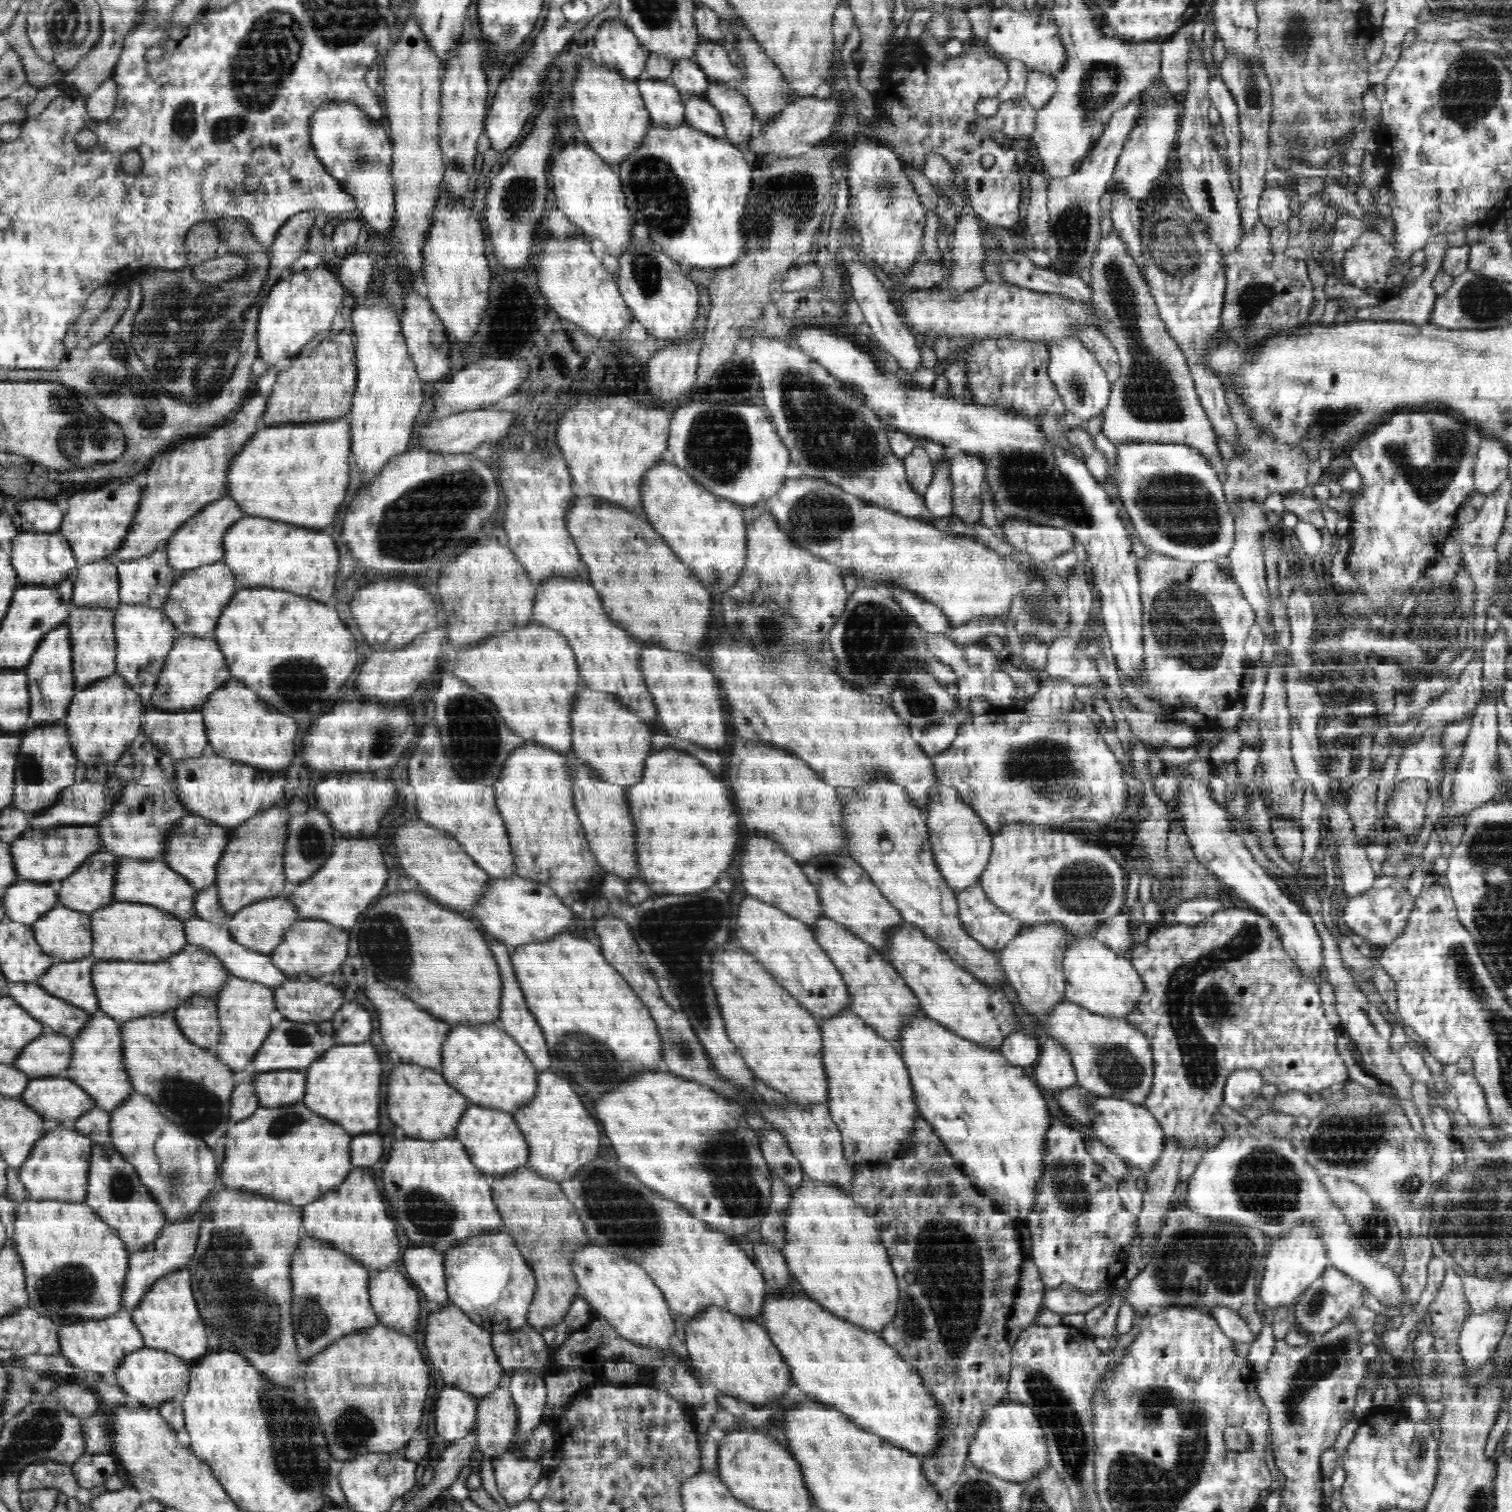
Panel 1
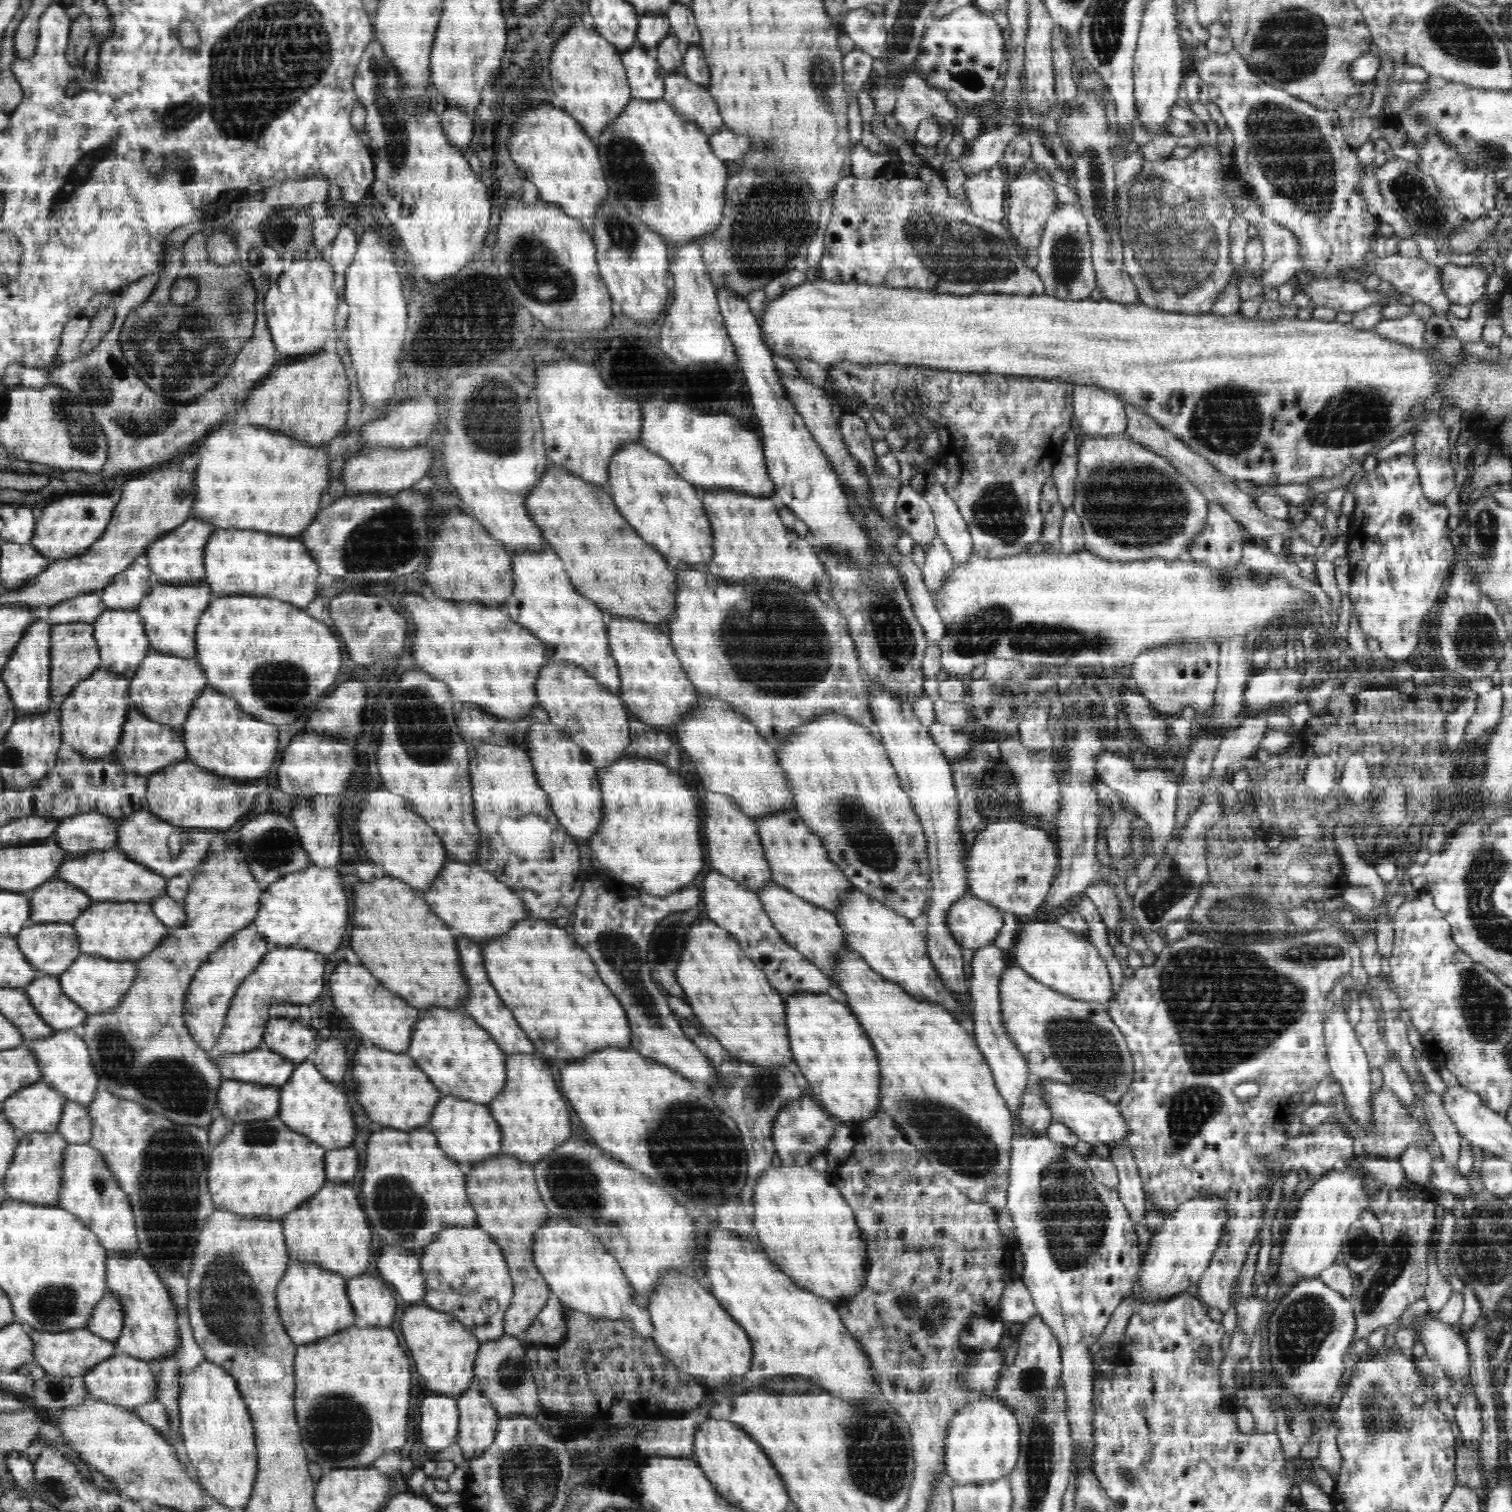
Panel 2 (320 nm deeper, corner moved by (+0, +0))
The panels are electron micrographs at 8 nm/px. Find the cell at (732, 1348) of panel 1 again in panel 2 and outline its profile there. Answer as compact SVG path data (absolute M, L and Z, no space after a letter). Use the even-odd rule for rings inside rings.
M670 1271L670 1276L658 1284L658 1292L654 1296L649 1296L647 1300L650 1320L653 1326L651 1338L661 1349L661 1353L672 1364L678 1366L679 1370L690 1373L695 1381L709 1388L720 1387L740 1380L740 1376L745 1375L753 1364L753 1344L744 1328L730 1316L726 1309L722 1308L718 1298L710 1293L707 1285L696 1280L690 1275L678 1276L678 1271Z

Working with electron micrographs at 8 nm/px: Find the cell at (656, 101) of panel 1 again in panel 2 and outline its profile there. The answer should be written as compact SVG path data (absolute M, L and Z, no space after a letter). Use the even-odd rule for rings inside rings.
M638 42L620 55L633 98L647 101L662 99L667 72L658 64L657 57Z

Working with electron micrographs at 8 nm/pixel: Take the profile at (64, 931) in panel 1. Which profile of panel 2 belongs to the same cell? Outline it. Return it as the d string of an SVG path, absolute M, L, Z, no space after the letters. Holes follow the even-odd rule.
M68 922L28 924L16 935L16 939L26 961L30 962L30 965L36 968L40 975L62 974L82 953L77 932L73 925Z

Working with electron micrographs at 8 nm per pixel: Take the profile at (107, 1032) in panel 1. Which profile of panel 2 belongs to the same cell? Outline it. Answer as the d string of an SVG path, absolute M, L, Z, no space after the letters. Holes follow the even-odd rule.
M74 1029L54 1031L51 1035L36 1039L28 1045L40 1064L42 1083L58 1089L68 1101L86 1106L93 1102L94 1095L100 1089L99 1078L85 1040L82 1040Z

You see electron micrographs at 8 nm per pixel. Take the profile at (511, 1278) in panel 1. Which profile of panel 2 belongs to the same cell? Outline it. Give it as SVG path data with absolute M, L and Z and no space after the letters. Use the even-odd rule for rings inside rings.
M478 1226L450 1227L438 1233L428 1246L418 1254L421 1259L422 1274L425 1277L426 1296L421 1304L450 1313L461 1322L481 1343L496 1341L505 1334L505 1314L513 1300L513 1280L505 1255L496 1241Z

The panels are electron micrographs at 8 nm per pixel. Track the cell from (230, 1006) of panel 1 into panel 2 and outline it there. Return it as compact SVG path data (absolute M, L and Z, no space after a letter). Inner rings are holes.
M291 946L271 947L262 963L239 984L225 1018L222 1034L214 1046L214 1054L237 1055L259 1048L271 1016L270 1008L276 1004L312 1004L324 990L326 956L313 949Z

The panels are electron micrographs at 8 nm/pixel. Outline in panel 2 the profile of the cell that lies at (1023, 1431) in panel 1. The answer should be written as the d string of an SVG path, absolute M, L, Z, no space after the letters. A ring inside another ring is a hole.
M978 1397L957 1412L945 1444L946 1472L958 1484L984 1484L1007 1477L1017 1463L1021 1427L1012 1409L993 1397Z

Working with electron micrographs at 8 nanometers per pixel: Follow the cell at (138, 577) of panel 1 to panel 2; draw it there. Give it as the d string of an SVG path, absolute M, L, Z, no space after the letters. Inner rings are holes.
M145 553L134 559L134 562L120 575L103 588L103 603L106 609L138 608L142 599L151 591L150 576L152 571L146 566Z

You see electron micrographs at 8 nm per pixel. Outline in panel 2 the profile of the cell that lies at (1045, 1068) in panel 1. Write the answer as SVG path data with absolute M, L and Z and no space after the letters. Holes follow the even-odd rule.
M1039 1081L1029 1083L1021 1098L1021 1108L1017 1112L1021 1128L1033 1128L1033 1132L1045 1133L1053 1120L1049 1106L1039 1095Z

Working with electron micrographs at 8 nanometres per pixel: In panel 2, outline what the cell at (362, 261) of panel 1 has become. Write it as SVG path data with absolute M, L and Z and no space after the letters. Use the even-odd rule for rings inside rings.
M342 228L336 239L332 240L326 251L329 264L335 275L345 275L350 264L354 262L356 252L356 234L352 228Z

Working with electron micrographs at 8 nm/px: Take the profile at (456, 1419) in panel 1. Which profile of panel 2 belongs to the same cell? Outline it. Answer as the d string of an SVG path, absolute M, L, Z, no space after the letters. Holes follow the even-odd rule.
M442 1393L430 1394L420 1406L420 1435L432 1452L440 1451L458 1438L459 1410L457 1399Z

